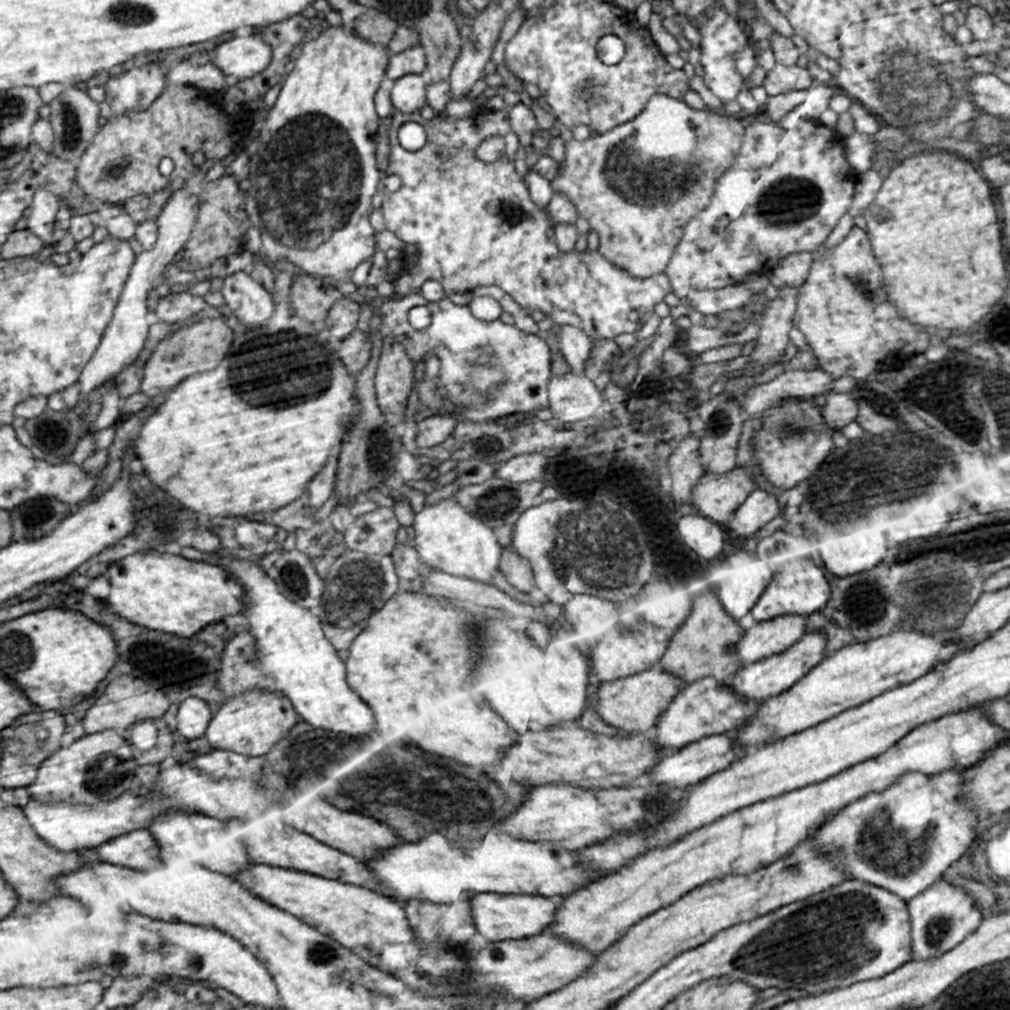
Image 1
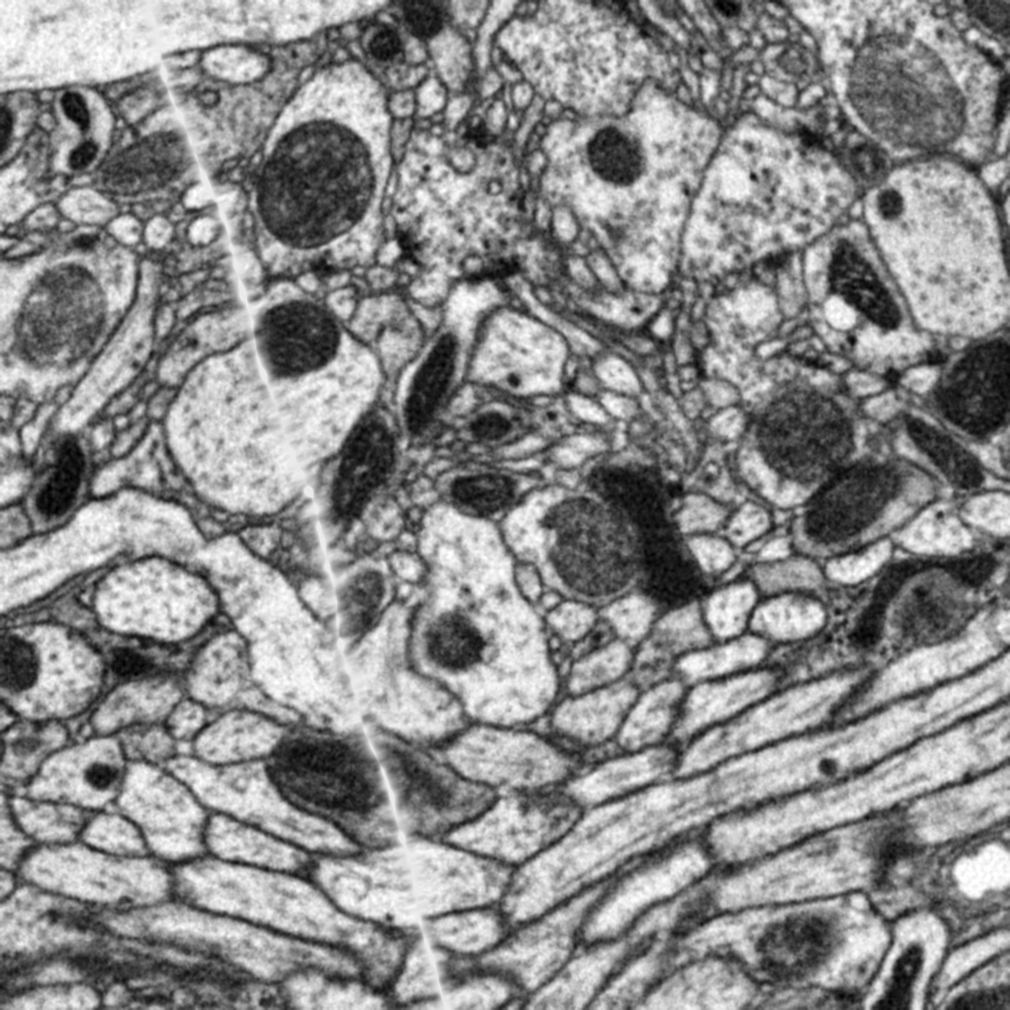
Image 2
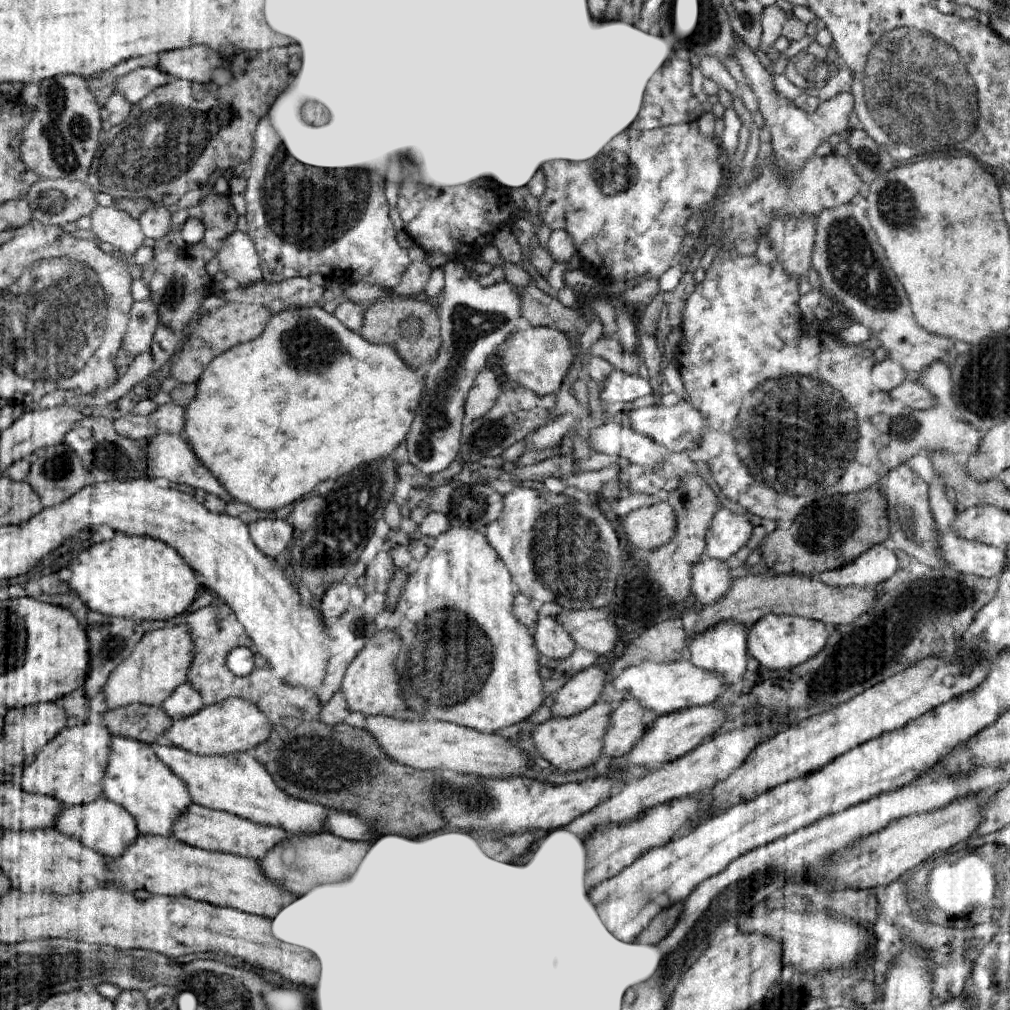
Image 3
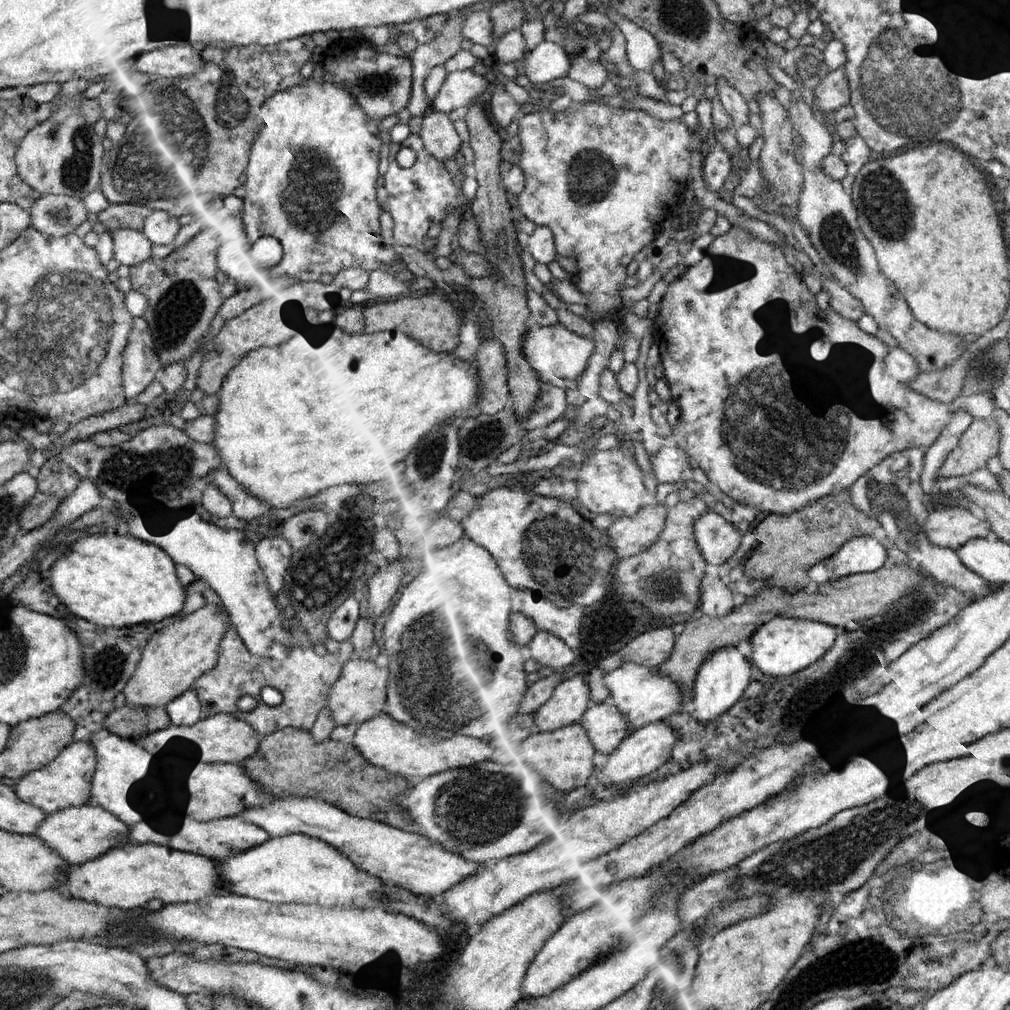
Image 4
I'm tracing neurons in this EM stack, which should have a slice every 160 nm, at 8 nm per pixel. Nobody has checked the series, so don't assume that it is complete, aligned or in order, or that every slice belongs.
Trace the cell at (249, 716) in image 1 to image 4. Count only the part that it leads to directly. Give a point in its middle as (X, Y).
(222, 738)

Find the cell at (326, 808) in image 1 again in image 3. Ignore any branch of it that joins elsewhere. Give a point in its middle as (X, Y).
(237, 783)

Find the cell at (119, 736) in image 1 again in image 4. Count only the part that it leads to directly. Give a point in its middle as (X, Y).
(66, 783)

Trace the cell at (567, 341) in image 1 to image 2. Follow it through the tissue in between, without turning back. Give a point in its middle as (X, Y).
(615, 374)

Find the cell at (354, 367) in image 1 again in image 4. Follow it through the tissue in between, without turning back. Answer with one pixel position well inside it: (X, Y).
(431, 319)

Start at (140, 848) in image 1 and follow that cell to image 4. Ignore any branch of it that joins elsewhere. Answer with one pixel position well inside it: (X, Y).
(80, 834)

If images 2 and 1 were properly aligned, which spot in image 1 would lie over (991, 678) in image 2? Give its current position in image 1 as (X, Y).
(989, 666)

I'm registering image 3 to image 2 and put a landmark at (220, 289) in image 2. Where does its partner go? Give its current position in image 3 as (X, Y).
(220, 286)

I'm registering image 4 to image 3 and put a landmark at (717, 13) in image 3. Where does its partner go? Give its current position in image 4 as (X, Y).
(710, 5)

